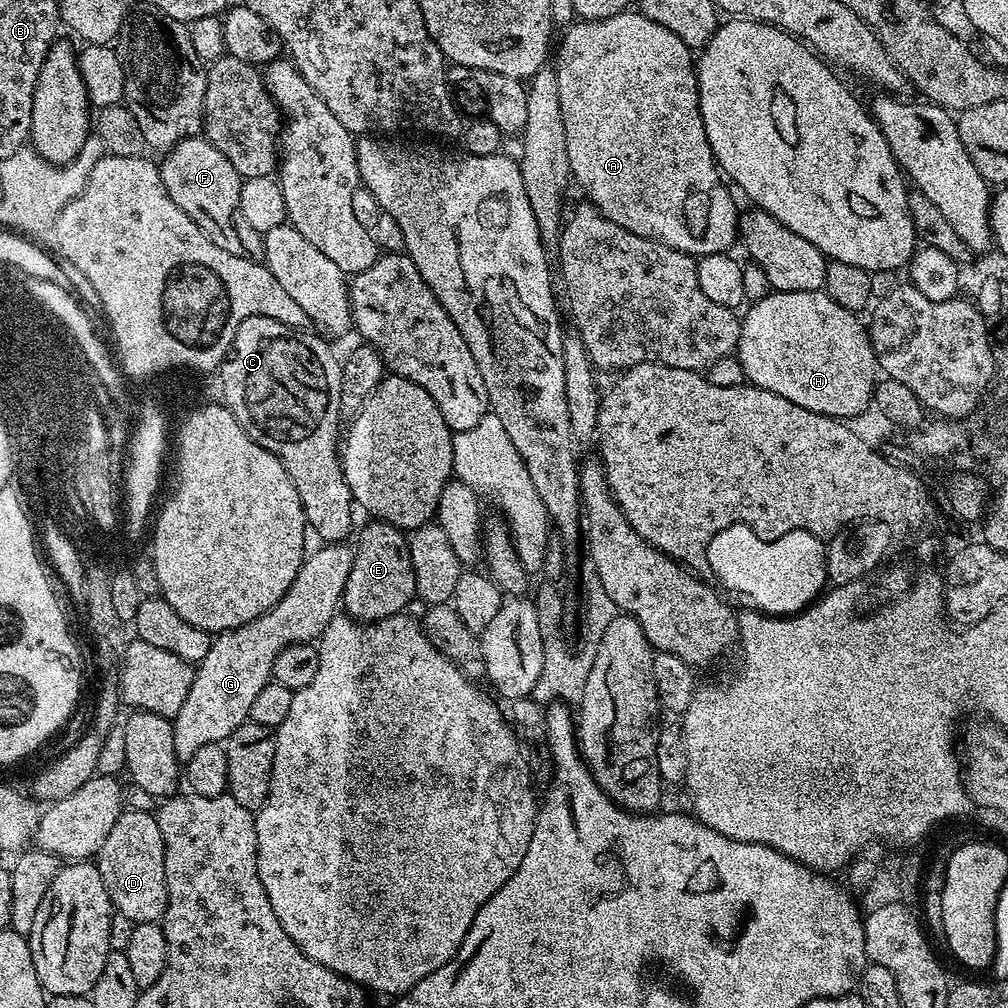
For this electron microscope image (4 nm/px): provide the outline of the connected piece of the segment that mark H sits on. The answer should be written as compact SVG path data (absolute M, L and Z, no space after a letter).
M769 292L766 298L753 300L747 305L748 313L743 313L740 322L740 341L736 343L735 356L742 362L744 379L749 384L762 390L770 390L774 394L782 394L782 398L794 402L794 406L802 406L806 410L814 410L823 416L835 416L837 418L852 418L859 412L864 412L872 404L872 394L876 390L878 383L878 365L876 355L872 349L872 337L868 335L865 321L860 321L861 317L855 312L846 310L846 306L838 306L834 298L830 298L827 292Z

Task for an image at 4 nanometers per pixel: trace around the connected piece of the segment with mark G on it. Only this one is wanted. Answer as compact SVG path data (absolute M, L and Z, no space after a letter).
M337 542L324 544L317 552L309 551L300 561L300 569L294 582L283 598L269 612L246 622L229 632L219 633L213 639L210 650L206 650L206 658L195 665L194 682L190 686L190 694L186 694L186 702L182 702L182 710L172 720L174 730L174 754L181 762L194 758L194 753L201 746L218 744L228 739L228 735L248 720L250 706L254 698L272 680L272 663L280 651L297 642L312 642L320 637L326 626L338 615L344 599L346 578L350 578L353 549L347 543Z

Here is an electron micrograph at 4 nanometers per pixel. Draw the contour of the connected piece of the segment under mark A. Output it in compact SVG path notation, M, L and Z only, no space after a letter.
M639 10L619 12L601 20L580 20L565 32L568 33L560 44L560 53L556 56L554 67L558 78L558 98L562 98L562 118L566 122L566 154L570 158L571 179L580 183L581 190L588 195L585 197L600 213L610 218L610 222L618 222L618 226L642 238L656 240L659 244L670 246L675 252L684 252L687 256L697 258L728 252L731 244L737 243L738 240L738 211L736 212L736 204L728 193L729 185L710 150L706 126L702 126L693 49L688 48L686 42L678 38L678 34L646 18Z

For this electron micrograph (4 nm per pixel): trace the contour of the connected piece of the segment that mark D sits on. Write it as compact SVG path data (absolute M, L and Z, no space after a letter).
M121 811L118 822L114 822L110 834L106 834L106 842L102 842L94 863L102 874L113 909L119 915L130 918L133 925L163 921L168 905L164 843L153 813Z

